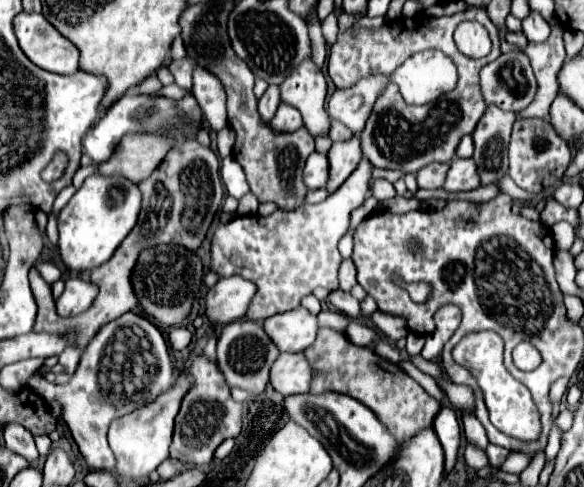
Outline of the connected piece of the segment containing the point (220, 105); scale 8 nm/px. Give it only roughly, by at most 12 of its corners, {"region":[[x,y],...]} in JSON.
{"region":[[196,68],[192,94],[204,122],[228,126],[226,94],[218,78]]}

